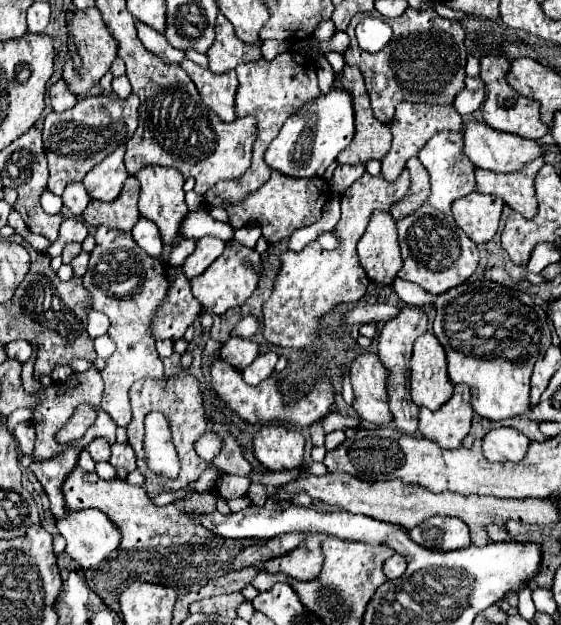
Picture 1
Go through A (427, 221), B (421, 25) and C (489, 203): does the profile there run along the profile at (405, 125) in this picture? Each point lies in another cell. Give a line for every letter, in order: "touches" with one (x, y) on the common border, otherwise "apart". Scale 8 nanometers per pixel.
A: touches (436, 134)
B: touches (417, 102)
C: apart

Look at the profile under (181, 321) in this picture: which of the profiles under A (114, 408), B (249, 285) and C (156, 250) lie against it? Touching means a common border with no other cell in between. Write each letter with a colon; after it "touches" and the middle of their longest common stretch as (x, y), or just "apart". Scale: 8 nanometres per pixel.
A: touches (157, 315)
B: touches (195, 296)
C: apart

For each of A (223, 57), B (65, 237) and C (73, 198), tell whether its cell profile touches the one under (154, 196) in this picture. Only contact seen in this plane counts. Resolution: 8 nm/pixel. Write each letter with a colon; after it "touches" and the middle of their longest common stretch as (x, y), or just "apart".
A: apart
B: apart
C: apart

